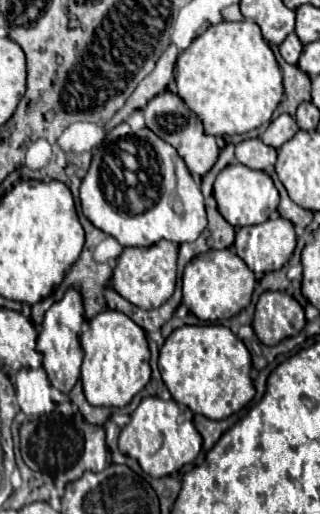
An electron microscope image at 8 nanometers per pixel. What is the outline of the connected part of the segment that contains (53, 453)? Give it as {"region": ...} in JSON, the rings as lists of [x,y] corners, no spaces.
{"region":[[[44,415],[36,421],[26,421],[18,429],[20,433],[20,453],[30,469],[40,469],[52,479],[70,483],[82,477],[86,469],[98,473],[108,465],[106,433],[100,425],[86,423],[80,415]]]}

